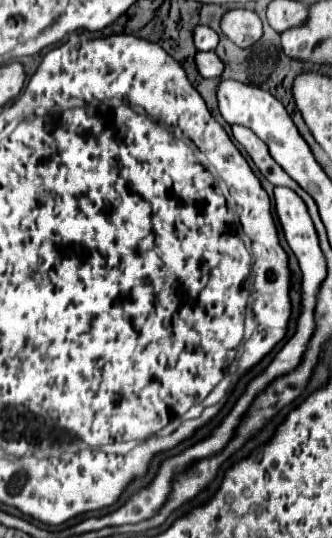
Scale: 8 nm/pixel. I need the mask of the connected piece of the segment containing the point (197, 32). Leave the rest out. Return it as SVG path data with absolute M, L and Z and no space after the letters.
M200 25L194 29L194 45L198 51L214 51L218 45L218 33Z

